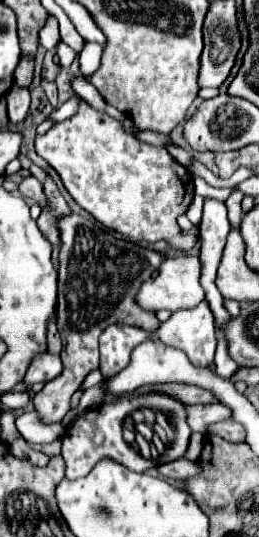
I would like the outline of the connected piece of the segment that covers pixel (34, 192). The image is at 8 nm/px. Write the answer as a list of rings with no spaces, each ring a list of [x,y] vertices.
[[[26,177],[20,185],[18,185],[18,191],[22,195],[28,195],[32,199],[36,199],[40,205],[46,207],[46,199],[44,199],[44,191],[42,191],[42,185],[38,183],[36,177]]]

